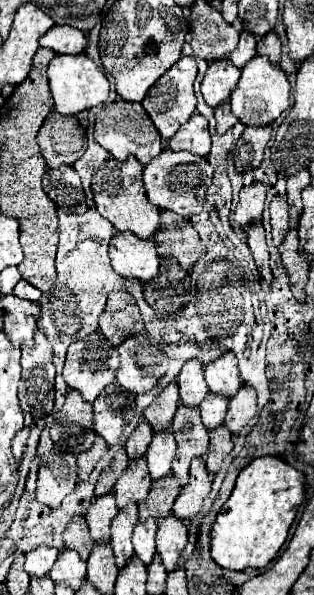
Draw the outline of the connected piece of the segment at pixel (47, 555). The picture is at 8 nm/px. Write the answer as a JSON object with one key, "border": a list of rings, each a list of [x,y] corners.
{"border":[[[40,546],[32,552],[26,552],[26,564],[24,564],[24,570],[30,574],[30,576],[46,576],[50,572],[50,568],[54,566],[58,558],[58,550],[52,548],[52,546]]]}

